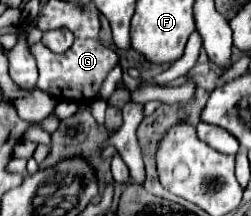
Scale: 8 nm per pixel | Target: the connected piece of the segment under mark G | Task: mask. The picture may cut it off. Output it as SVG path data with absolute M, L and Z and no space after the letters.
M77 38L73 46L61 54L51 52L43 42L31 44L29 52L33 54L39 70L37 88L51 94L57 100L93 100L99 94L101 84L111 72L111 68L119 62L119 54L113 48L103 46L99 40L91 38Z

